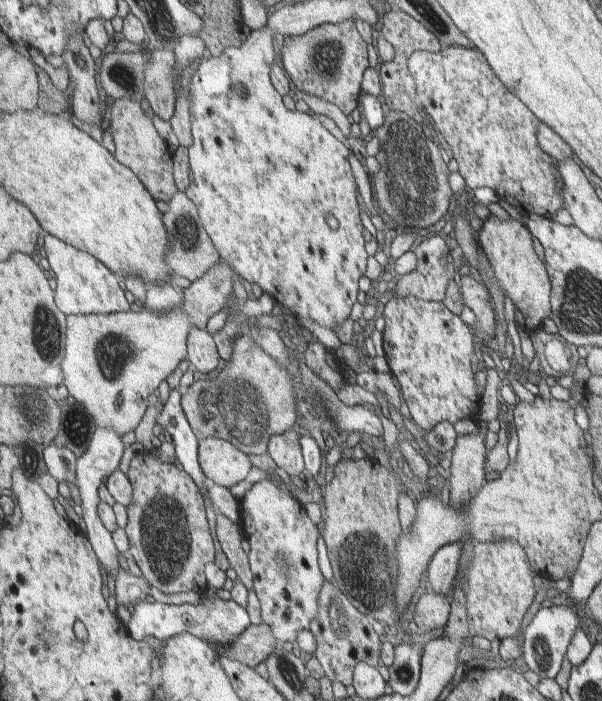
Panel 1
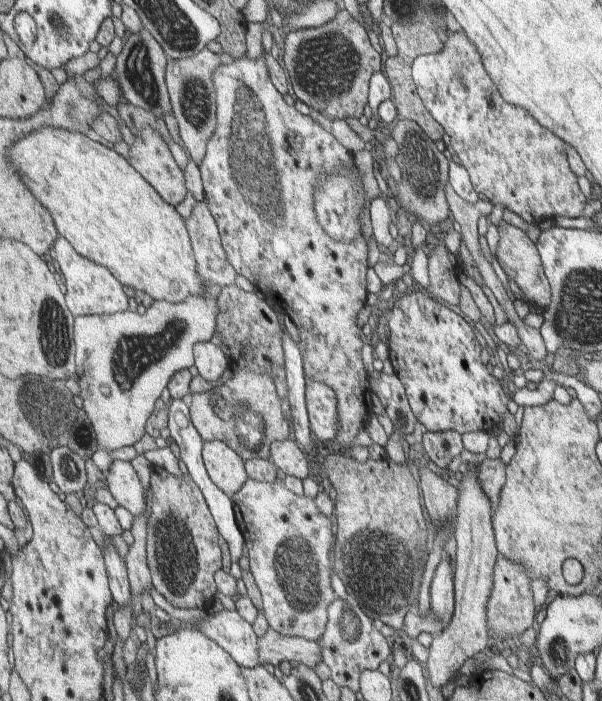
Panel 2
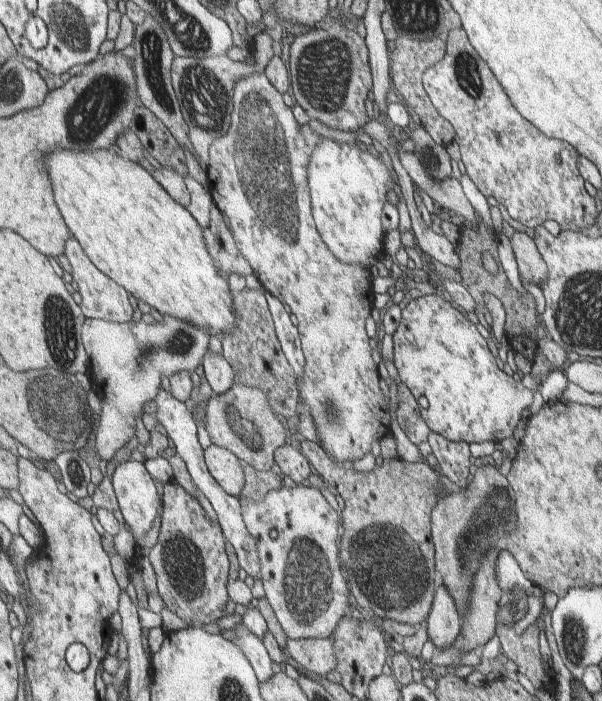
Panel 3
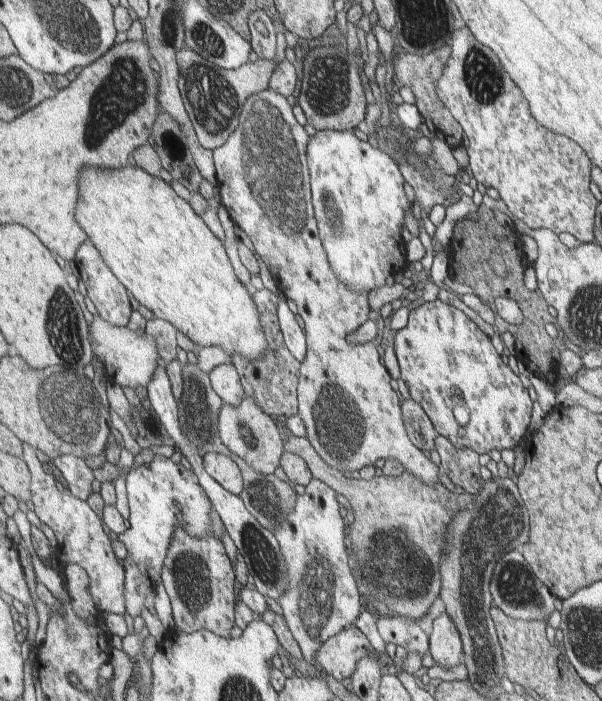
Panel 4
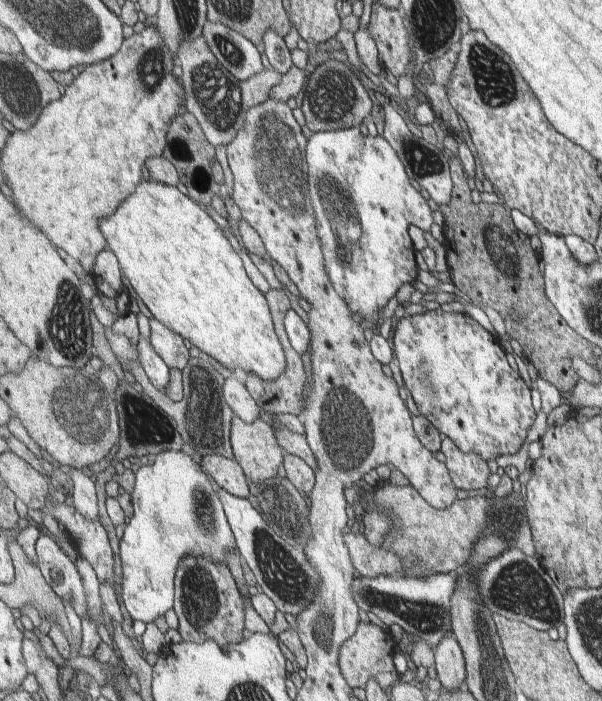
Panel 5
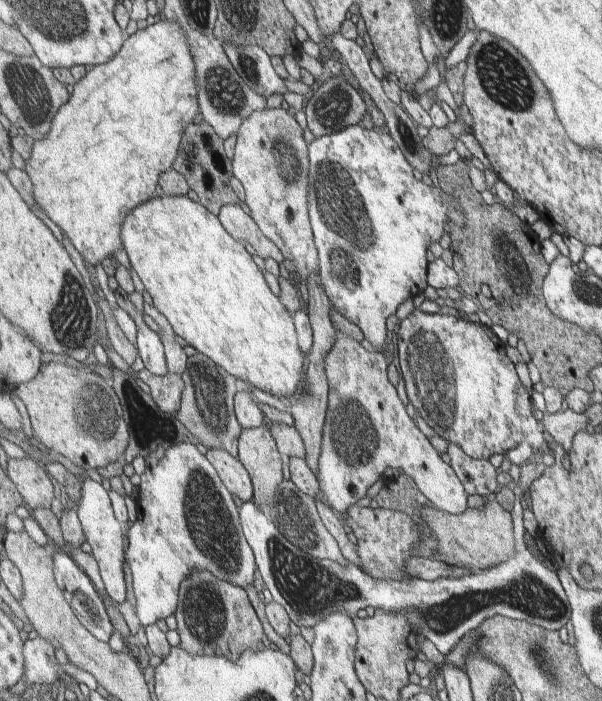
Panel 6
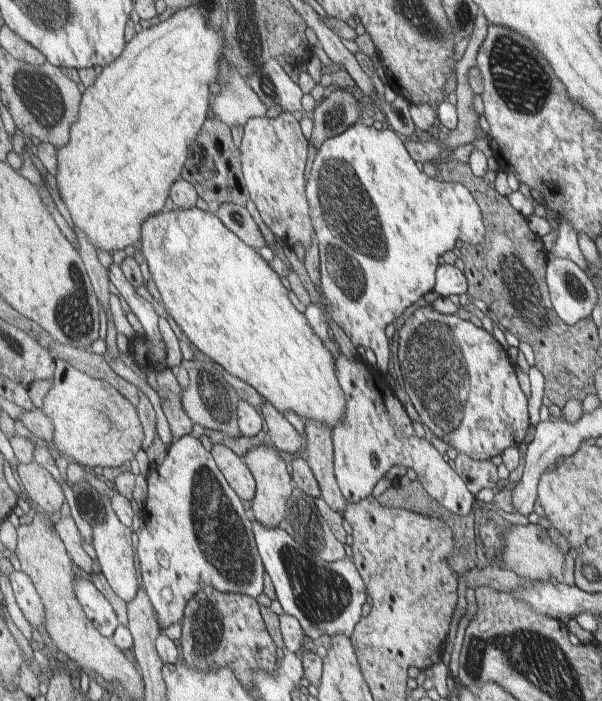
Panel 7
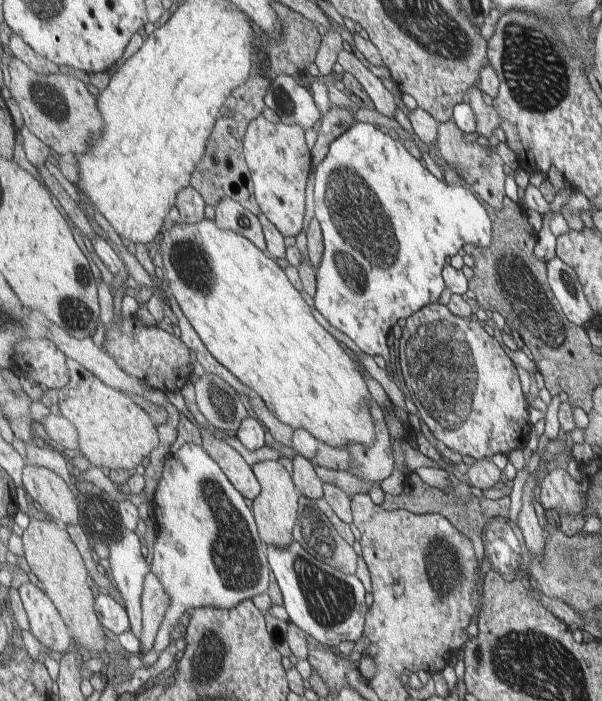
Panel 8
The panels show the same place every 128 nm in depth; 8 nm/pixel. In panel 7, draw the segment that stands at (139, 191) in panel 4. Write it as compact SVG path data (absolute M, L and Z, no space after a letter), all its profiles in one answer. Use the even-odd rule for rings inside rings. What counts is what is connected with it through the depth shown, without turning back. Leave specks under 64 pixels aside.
M199 208L177 209L172 212L166 212L159 215L152 215L145 220L141 228L141 239L138 244L141 248L141 254L147 258L151 278L159 286L161 302L168 314L174 319L179 329L185 334L187 340L191 342L201 353L209 357L215 365L221 367L226 372L231 373L247 385L250 385L270 404L273 404L281 413L287 415L295 414L301 419L309 418L317 420L323 425L333 428L344 419L345 406L348 398L344 396L344 390L341 389L339 382L339 373L336 372L336 358L331 350L331 344L323 342L318 338L315 330L309 325L308 318L301 314L289 300L287 296L288 284L279 277L279 274L271 268L270 264L261 258L261 254L246 244L237 234L234 234L223 222L212 213L203 212Z

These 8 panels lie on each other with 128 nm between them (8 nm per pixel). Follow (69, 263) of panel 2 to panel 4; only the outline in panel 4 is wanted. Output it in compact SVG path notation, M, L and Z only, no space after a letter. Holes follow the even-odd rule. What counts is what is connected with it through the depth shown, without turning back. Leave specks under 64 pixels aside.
M86 241L81 246L81 252L77 254L77 264L79 264L81 276L83 276L81 292L86 293L93 302L99 316L117 327L126 327L129 320L131 320L131 314L135 310L134 299L127 291L127 288L111 272L101 257L99 250L91 242Z

